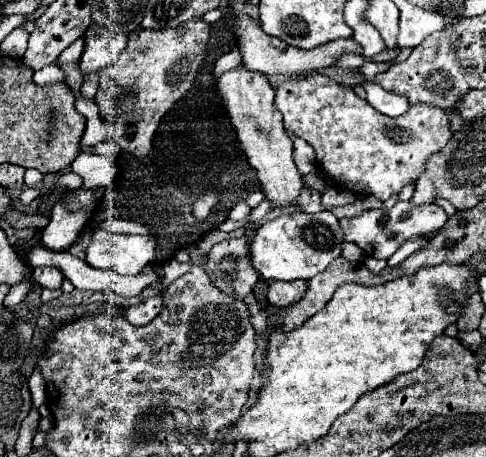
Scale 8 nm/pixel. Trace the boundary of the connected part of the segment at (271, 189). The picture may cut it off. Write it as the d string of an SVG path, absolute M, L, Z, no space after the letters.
M240 65L222 73L216 81L216 89L228 109L242 151L246 153L248 163L256 169L256 177L262 185L264 197L278 207L294 203L302 193L304 183L292 157L292 141L282 127L282 113L274 107L276 87L262 73L250 71L244 65Z

